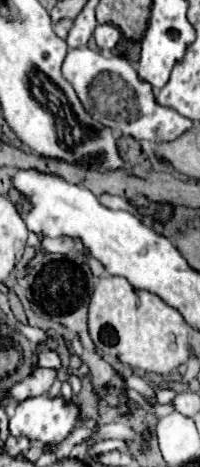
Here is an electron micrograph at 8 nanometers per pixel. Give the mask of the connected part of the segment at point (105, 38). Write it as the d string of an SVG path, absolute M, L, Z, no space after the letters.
M113 23L97 25L93 35L95 35L95 39L97 39L99 49L103 49L103 51L111 51L111 49L115 49L117 41L121 39L121 31L119 31L119 29L117 29Z

